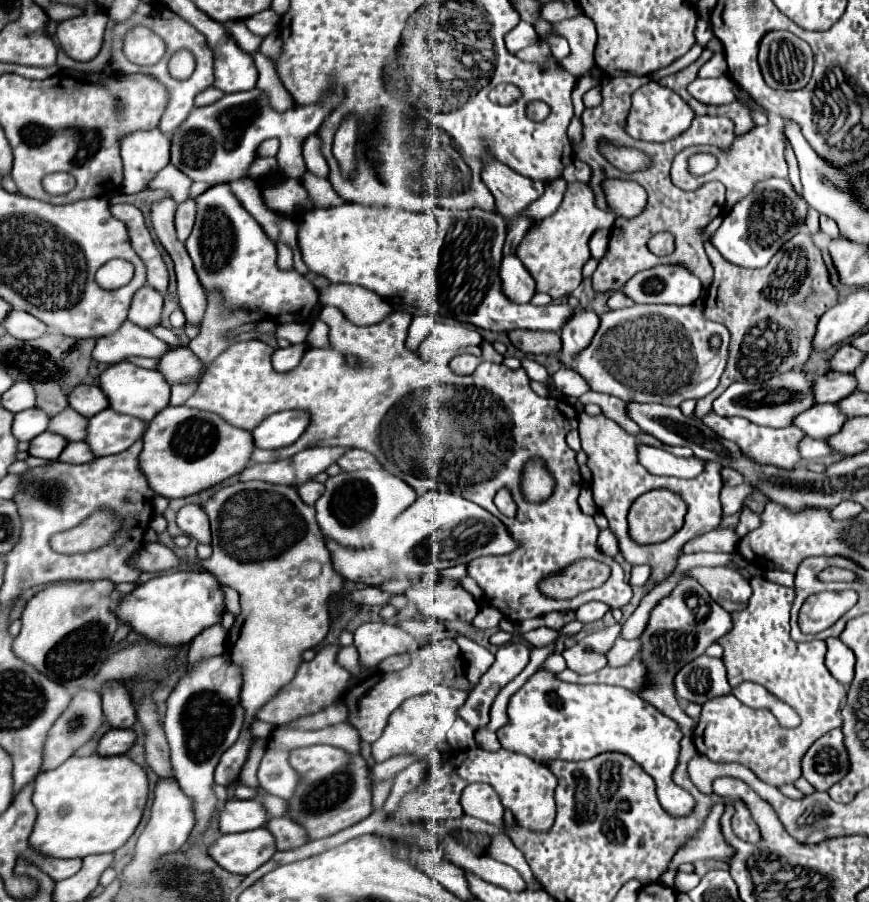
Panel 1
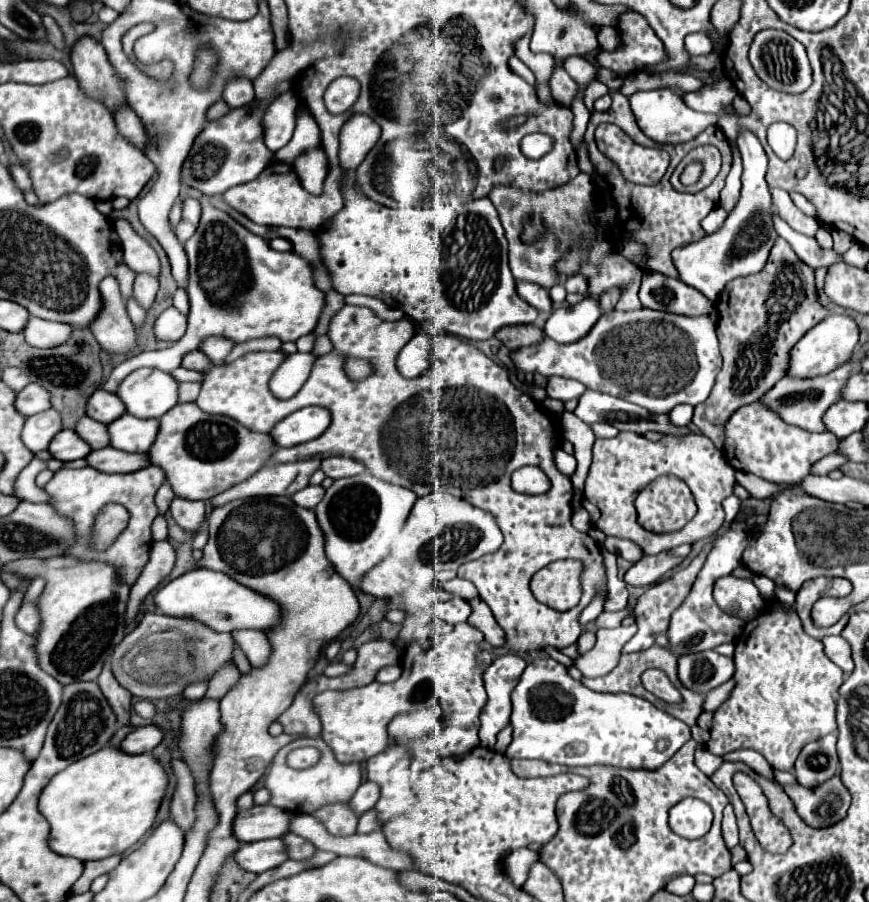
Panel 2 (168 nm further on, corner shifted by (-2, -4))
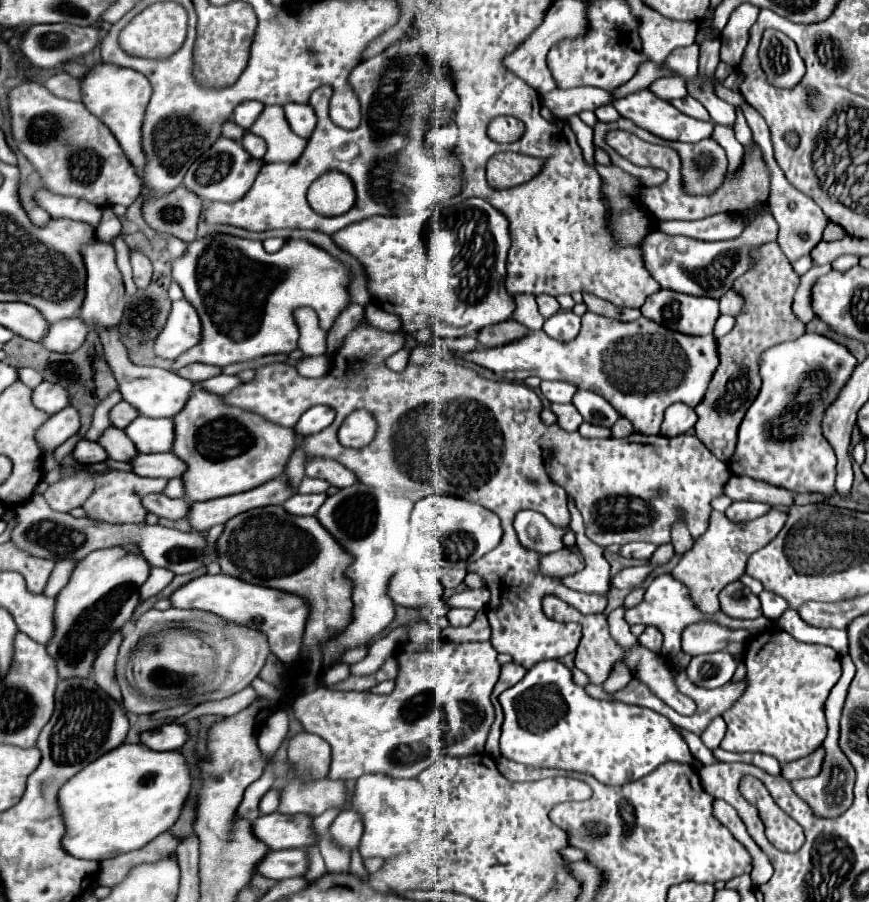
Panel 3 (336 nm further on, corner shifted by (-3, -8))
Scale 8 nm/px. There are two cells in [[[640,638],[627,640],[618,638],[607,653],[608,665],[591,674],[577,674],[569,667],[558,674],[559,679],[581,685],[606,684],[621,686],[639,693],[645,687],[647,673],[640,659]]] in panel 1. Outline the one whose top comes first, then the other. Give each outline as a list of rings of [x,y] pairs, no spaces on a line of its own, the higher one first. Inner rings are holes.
[[[619,637],[607,653],[608,665],[616,667],[627,665],[632,658],[640,655],[640,649],[641,643],[639,637],[633,640]]]
[[[637,655],[624,666],[605,665],[601,670],[591,672],[591,674],[577,674],[568,667],[563,672],[560,672],[558,677],[565,682],[574,684],[621,686],[628,688],[632,692],[639,693],[640,689],[645,687],[647,673],[644,661],[640,659],[640,655]]]

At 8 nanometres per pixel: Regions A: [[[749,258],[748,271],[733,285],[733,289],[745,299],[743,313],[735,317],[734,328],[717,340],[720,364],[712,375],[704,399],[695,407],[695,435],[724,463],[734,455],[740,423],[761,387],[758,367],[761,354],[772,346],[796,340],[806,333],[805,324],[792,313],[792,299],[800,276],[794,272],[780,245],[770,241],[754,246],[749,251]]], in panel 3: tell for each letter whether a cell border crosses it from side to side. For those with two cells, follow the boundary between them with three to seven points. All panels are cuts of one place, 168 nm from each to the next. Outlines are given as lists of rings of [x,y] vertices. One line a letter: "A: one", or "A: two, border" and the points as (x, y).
A: one

